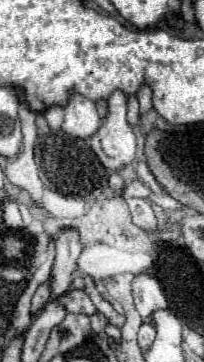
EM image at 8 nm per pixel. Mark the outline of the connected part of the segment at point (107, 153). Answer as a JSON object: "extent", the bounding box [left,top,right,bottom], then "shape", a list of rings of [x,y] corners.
{"extent":[90,90,136,170],"shape":[[[116,90],[108,98],[108,114],[98,132],[90,138],[90,148],[100,158],[106,170],[118,170],[128,166],[136,154],[136,136],[126,120],[128,98],[122,90]]]}

